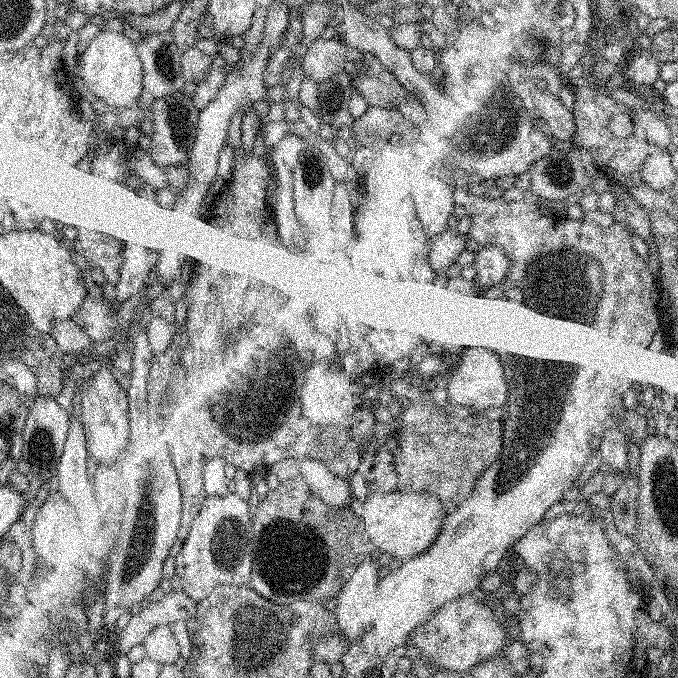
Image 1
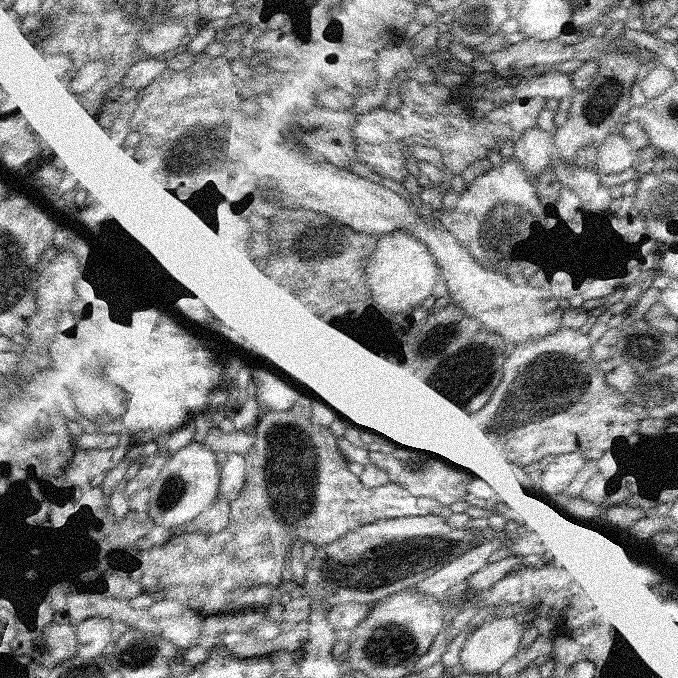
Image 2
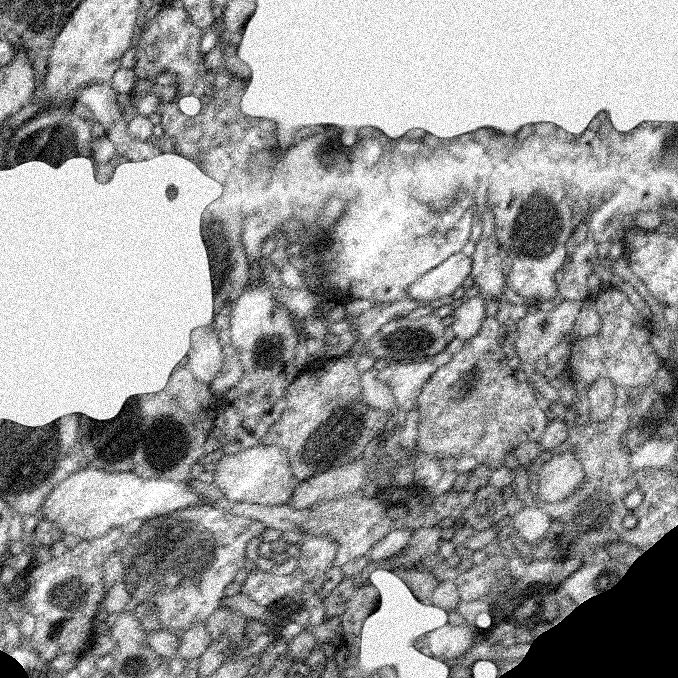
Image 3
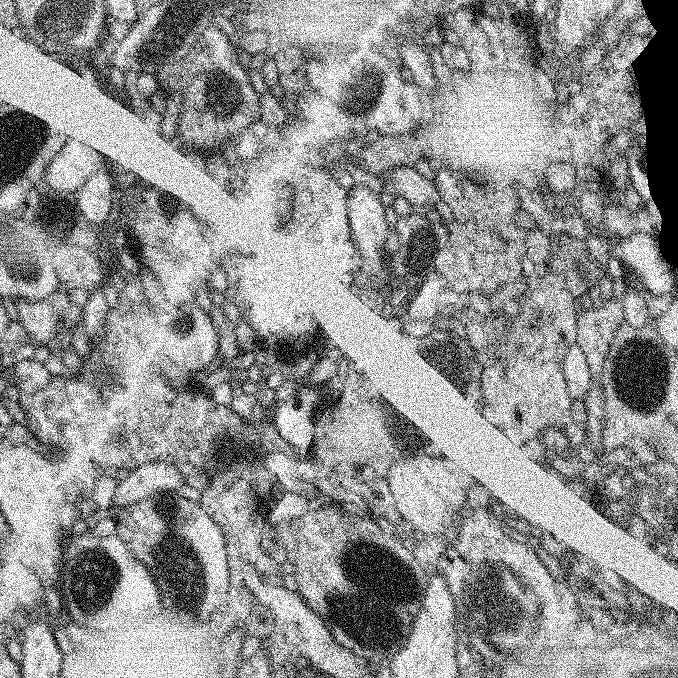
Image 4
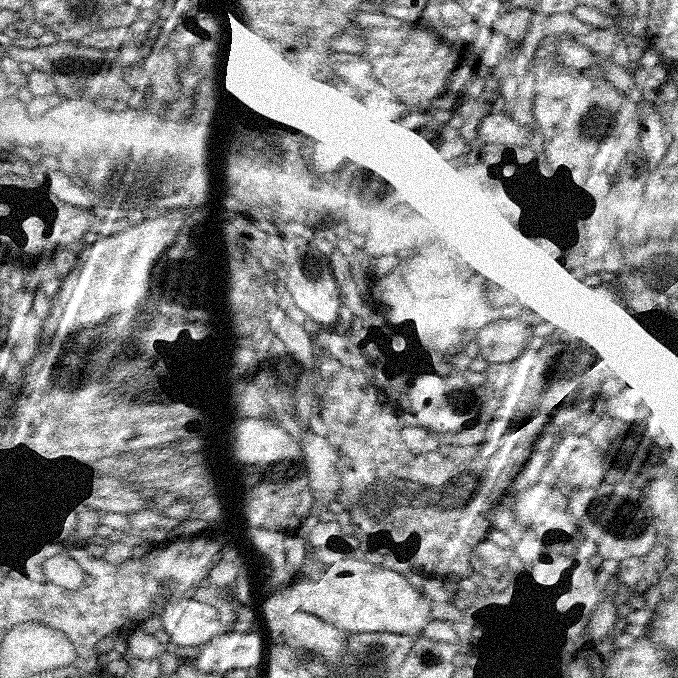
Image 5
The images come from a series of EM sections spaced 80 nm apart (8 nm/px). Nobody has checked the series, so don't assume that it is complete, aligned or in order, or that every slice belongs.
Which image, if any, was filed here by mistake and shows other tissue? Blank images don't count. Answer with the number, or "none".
none

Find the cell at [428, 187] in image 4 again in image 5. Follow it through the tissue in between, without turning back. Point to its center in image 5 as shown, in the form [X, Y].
[496, 129]

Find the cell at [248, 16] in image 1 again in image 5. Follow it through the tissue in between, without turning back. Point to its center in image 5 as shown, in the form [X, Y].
[633, 405]

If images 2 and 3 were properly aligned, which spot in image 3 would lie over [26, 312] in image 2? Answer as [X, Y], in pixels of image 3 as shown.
[505, 211]

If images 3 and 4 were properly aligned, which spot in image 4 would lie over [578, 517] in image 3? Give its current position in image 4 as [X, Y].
[592, 174]

